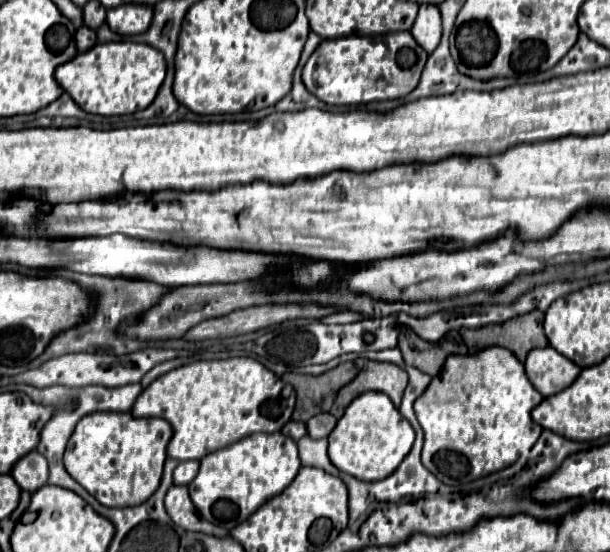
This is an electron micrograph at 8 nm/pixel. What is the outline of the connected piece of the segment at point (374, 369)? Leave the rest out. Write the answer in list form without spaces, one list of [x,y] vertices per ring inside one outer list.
[[[363,360],[359,364],[359,374],[357,378],[353,378],[349,384],[345,384],[337,396],[335,396],[335,404],[329,410],[335,418],[341,418],[345,408],[349,406],[349,402],[367,392],[367,390],[375,390],[375,392],[383,392],[391,398],[391,402],[395,406],[401,404],[401,396],[407,388],[407,372],[403,368],[399,368],[397,364],[391,362],[375,362],[375,360]]]

